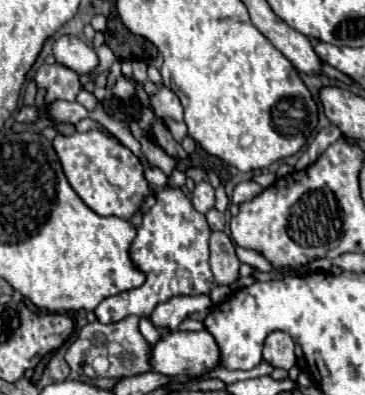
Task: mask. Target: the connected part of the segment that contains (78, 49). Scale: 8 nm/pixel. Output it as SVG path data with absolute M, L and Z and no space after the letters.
M61 35L59 39L55 39L53 55L61 65L65 65L81 75L85 75L97 67L97 55L95 55L93 47L85 39L75 37L75 35Z

